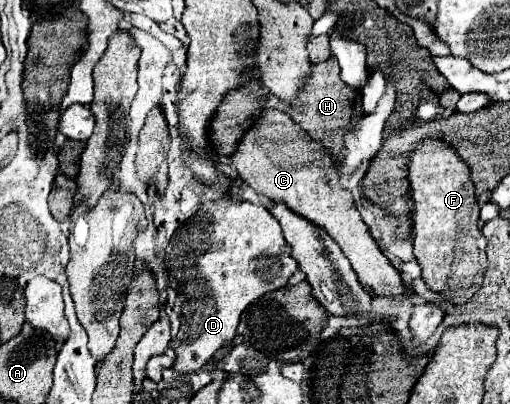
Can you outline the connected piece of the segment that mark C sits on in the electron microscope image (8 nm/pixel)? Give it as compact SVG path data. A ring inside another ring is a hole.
M265 108L251 124L251 130L239 138L239 150L229 156L229 166L255 192L267 196L275 204L289 206L291 212L303 216L315 226L325 228L327 234L341 246L357 274L357 280L363 288L369 288L369 294L399 298L405 292L401 274L379 250L377 242L371 238L365 222L355 210L351 192L339 186L339 172L333 156L319 142L311 140L303 128L291 122L285 112Z

